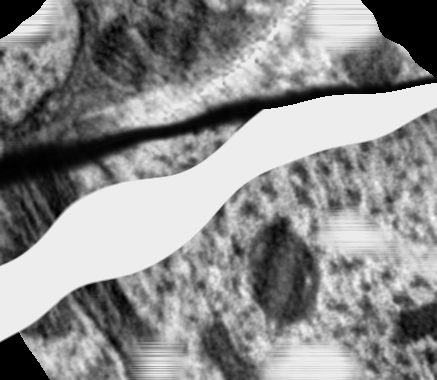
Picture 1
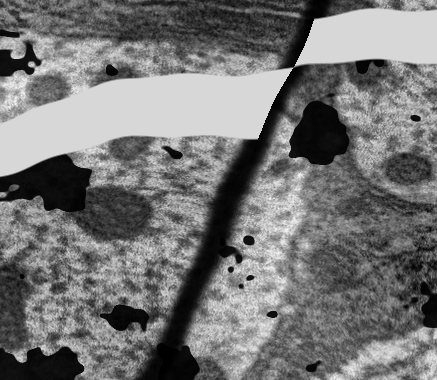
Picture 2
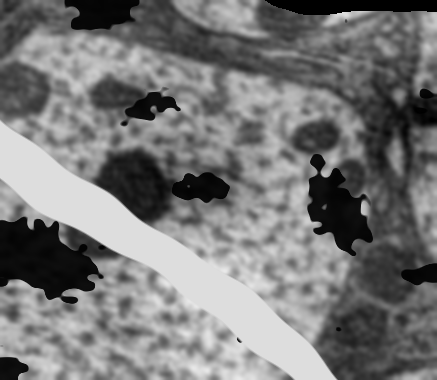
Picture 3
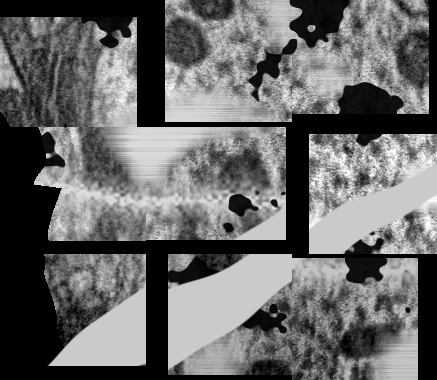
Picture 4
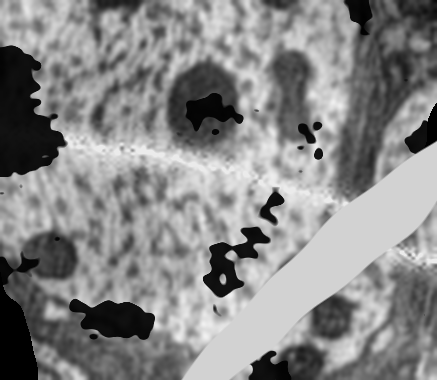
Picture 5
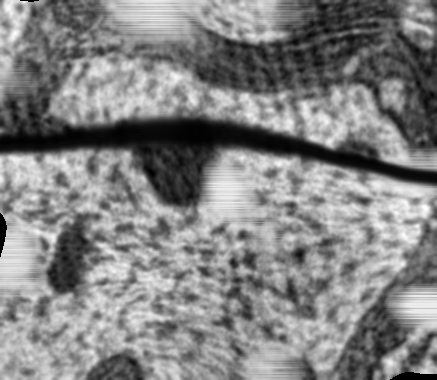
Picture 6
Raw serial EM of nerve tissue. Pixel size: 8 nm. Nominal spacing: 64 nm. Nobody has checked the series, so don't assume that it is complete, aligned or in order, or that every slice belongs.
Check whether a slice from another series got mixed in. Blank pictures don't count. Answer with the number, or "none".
none

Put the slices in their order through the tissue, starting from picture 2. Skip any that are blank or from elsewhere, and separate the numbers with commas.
2, 6, 4, 5, 1, 3

